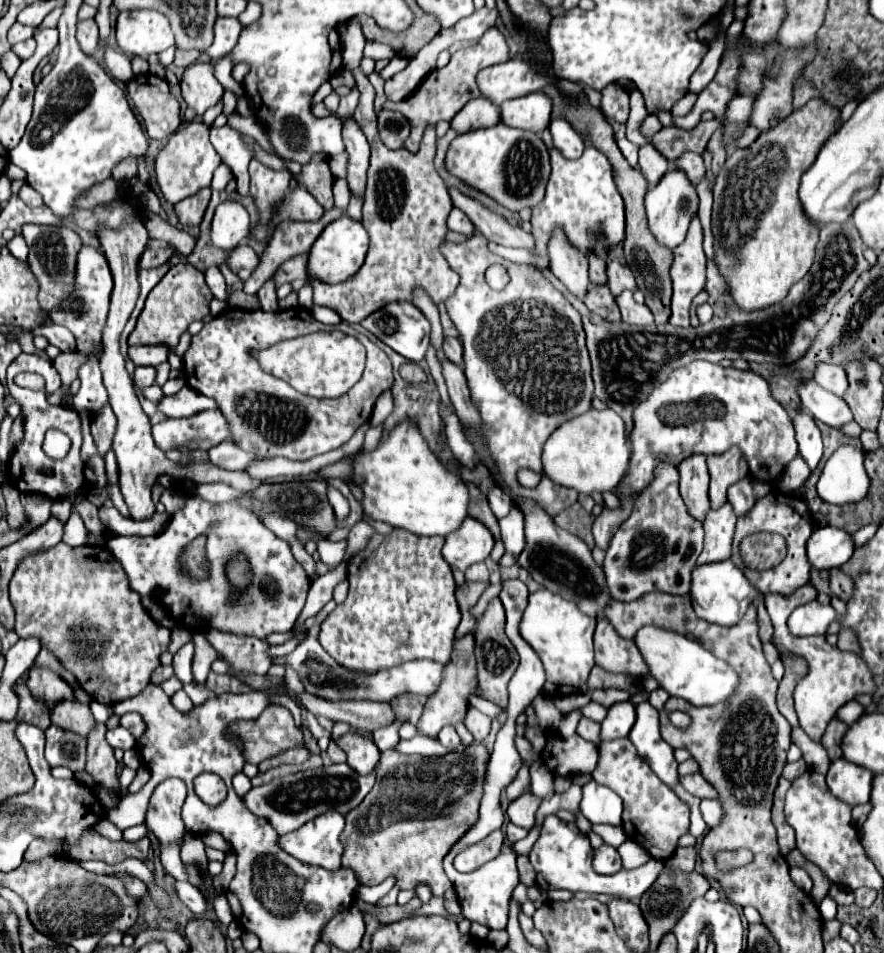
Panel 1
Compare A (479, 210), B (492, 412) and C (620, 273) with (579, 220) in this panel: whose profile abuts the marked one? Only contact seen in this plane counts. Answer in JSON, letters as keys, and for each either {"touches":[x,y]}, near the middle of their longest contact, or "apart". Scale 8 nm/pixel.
{"A":{"touches":[521,247]},"B":{"touches":[520,263]},"C":{"touches":[612,249]}}

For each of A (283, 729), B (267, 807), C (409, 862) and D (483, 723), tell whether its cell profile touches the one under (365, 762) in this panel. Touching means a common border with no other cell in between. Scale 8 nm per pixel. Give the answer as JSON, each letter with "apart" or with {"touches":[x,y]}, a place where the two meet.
{"A":"apart","B":{"touches":[357,771]},"C":{"touches":[377,759]},"D":"apart"}

